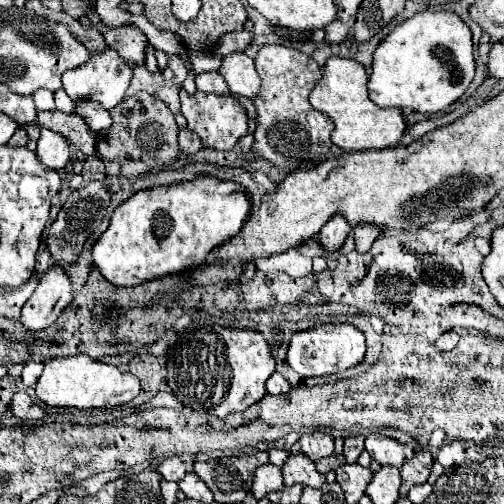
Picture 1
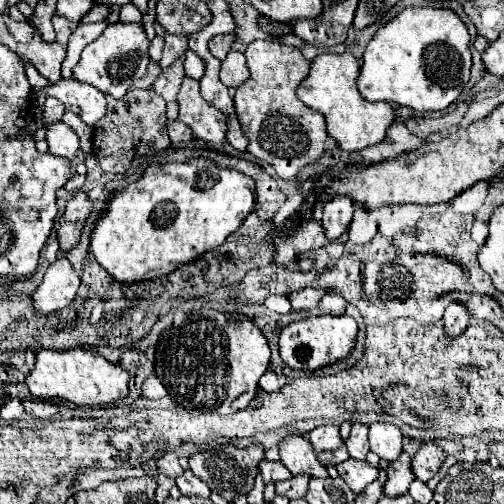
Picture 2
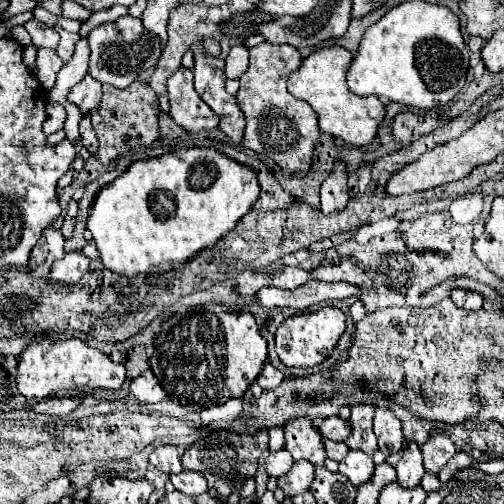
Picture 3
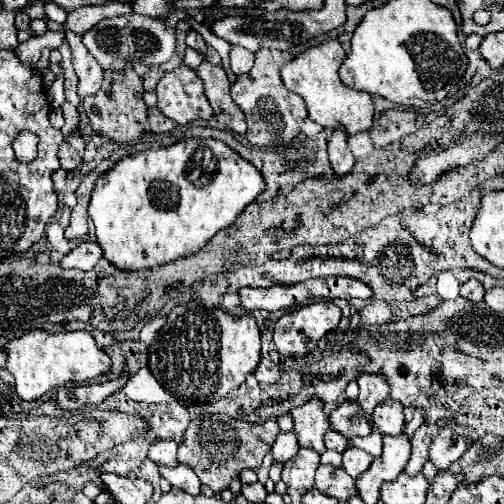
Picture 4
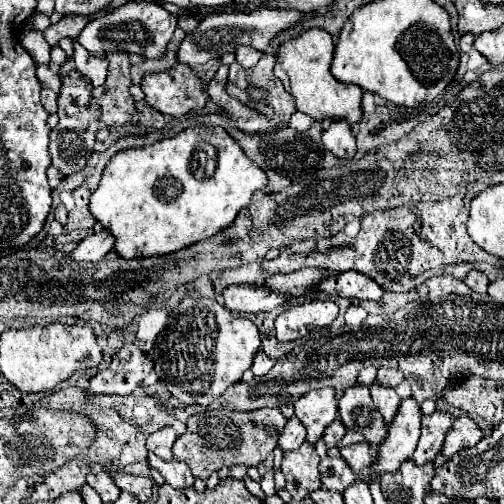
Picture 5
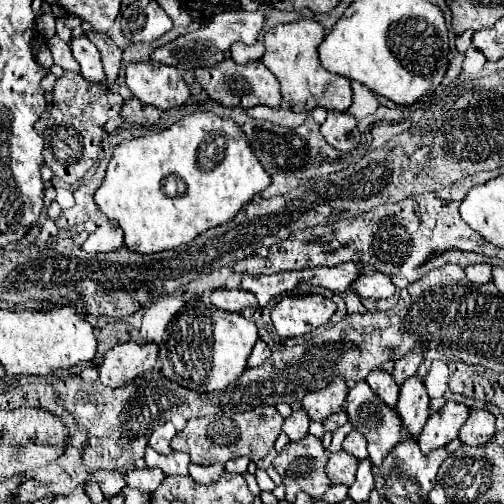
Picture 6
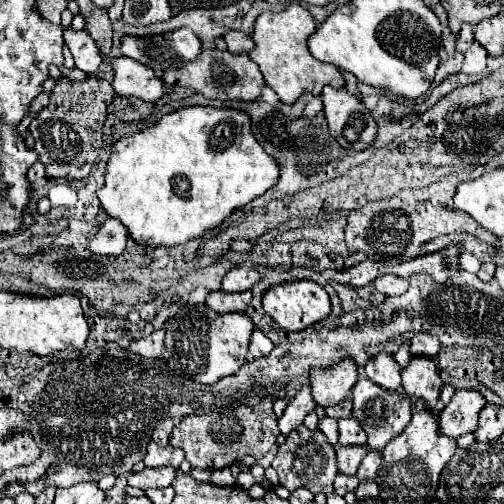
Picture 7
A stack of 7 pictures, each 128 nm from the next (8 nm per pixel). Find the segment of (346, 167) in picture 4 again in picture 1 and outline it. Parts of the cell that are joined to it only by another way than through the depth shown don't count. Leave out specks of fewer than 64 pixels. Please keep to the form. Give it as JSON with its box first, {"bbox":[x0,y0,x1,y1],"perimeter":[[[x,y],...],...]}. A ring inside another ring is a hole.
{"bbox":[320,216,350,250],"perimeter":[[[334,216],[332,220],[328,220],[324,224],[324,228],[320,230],[320,244],[326,250],[336,250],[342,246],[342,242],[346,240],[346,236],[350,234],[350,224],[344,220],[344,216]]]}

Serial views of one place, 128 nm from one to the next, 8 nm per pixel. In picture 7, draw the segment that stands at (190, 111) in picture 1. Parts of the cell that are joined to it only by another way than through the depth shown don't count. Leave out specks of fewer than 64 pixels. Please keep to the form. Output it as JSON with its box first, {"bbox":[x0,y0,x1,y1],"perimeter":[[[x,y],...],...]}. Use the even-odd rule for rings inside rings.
{"bbox":[112,56,164,102],"perimeter":[[[126,56],[114,58],[112,70],[114,70],[112,88],[120,96],[128,94],[128,96],[138,96],[146,102],[154,102],[164,92],[162,78],[158,78],[152,68],[140,64],[132,58],[126,58]]]}

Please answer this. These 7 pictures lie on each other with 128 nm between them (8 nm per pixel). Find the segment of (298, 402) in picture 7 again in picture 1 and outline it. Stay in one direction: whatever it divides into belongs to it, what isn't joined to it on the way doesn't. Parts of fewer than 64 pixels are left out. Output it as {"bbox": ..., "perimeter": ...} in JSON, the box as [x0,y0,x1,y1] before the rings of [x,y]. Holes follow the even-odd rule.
{"bbox":[252,464,284,500],"perimeter":[[[264,464],[256,470],[256,478],[252,484],[252,494],[260,500],[262,496],[266,496],[272,490],[280,490],[284,486],[282,482],[282,468],[274,466],[274,464]]]}

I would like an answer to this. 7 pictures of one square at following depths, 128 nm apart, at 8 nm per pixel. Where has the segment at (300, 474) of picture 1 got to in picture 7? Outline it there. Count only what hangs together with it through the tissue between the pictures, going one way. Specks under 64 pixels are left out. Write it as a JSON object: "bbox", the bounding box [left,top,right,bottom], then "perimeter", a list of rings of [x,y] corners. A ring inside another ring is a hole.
{"bbox":[310,358,358,406],"perimeter":[[[342,358],[328,368],[310,368],[312,396],[320,406],[342,402],[358,380],[358,366],[352,358]]]}

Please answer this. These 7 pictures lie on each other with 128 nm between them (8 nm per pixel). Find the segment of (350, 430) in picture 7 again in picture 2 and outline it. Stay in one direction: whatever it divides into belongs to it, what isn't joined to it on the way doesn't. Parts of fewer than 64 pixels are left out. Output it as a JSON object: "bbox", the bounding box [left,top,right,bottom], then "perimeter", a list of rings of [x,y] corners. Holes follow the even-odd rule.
{"bbox":[336,458,378,494],"perimeter":[[[356,458],[342,462],[340,466],[336,466],[336,470],[346,480],[346,484],[354,494],[360,494],[368,484],[372,484],[378,478],[378,470],[372,464]]]}

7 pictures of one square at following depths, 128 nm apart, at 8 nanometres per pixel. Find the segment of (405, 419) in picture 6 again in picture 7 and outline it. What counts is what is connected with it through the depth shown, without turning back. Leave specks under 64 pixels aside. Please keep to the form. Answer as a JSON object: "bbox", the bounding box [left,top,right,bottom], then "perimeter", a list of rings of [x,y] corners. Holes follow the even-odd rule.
{"bbox":[402,356,440,410],"perimeter":[[[412,356],[410,364],[402,370],[402,388],[408,398],[422,398],[426,400],[428,408],[436,410],[440,400],[440,368],[436,366],[434,358],[428,356]]]}

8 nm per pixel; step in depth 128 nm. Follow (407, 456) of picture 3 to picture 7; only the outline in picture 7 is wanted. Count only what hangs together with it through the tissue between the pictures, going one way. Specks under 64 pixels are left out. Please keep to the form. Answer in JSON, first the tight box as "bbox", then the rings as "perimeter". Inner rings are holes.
{"bbox":[440,390,486,438],"perimeter":[[[456,390],[450,404],[440,410],[440,432],[452,438],[474,432],[480,408],[484,406],[486,400],[478,390]]]}

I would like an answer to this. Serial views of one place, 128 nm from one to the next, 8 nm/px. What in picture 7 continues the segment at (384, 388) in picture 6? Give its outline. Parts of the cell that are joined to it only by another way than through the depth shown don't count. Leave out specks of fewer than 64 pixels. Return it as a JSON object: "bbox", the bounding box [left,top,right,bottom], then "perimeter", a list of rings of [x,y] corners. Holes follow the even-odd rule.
{"bbox":[364,352,402,390],"perimeter":[[[388,352],[376,354],[374,358],[370,358],[366,362],[364,370],[366,370],[366,376],[378,386],[388,388],[388,390],[398,390],[400,388],[400,372],[402,372],[402,368],[394,360],[392,354],[388,354]]]}

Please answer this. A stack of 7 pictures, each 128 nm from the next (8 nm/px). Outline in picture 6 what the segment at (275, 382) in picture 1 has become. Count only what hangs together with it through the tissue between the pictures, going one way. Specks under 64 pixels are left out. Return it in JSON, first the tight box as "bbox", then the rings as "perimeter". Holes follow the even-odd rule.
{"bbox":[248,340,272,368],"perimeter":[[[258,340],[256,346],[254,346],[254,350],[252,350],[252,354],[250,354],[250,358],[248,358],[248,366],[254,368],[254,366],[264,364],[264,362],[270,358],[270,354],[272,354],[272,352],[270,352],[268,344],[266,344],[264,340]]]}

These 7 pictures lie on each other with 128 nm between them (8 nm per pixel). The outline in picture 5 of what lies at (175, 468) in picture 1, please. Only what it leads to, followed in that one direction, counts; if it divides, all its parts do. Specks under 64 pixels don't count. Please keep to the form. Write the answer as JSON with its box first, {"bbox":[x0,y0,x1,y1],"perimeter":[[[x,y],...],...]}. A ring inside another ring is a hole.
{"bbox":[146,426,178,460],"perimeter":[[[166,426],[166,428],[162,428],[162,430],[152,432],[152,434],[148,436],[148,440],[146,440],[146,446],[148,446],[148,450],[154,452],[156,456],[160,456],[160,458],[164,458],[164,460],[170,460],[170,458],[172,458],[172,444],[174,444],[176,438],[178,438],[176,430],[174,430],[172,426]]]}

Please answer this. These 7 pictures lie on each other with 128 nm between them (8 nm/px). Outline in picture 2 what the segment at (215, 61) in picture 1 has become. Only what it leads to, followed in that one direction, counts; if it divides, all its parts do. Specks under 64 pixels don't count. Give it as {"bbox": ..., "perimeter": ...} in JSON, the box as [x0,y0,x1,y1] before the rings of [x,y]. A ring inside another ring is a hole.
{"bbox":[184,49,204,80],"perimeter":[[[190,49],[186,50],[185,53],[184,70],[185,74],[188,74],[190,78],[194,78],[194,80],[200,80],[202,74],[204,74],[202,58],[198,58]]]}

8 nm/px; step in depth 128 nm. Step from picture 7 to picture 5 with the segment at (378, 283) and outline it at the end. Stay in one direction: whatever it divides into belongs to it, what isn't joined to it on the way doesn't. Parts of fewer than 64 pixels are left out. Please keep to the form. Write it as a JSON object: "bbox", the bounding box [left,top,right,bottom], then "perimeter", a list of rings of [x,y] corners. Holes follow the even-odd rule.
{"bbox":[320,270,386,300],"perimeter":[[[348,270],[324,280],[320,284],[320,292],[330,296],[356,298],[356,300],[382,300],[386,290],[380,284],[376,284],[372,278],[364,276],[362,272]]]}

